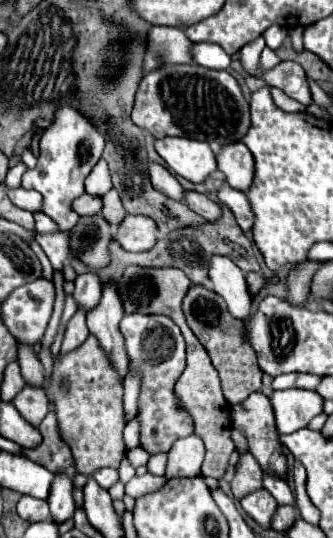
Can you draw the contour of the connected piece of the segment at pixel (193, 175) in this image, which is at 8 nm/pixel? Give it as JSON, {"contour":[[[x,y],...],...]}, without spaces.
{"contour":[[[190,138],[156,140],[156,152],[178,176],[190,182],[204,182],[216,170],[216,156],[206,142]]]}

